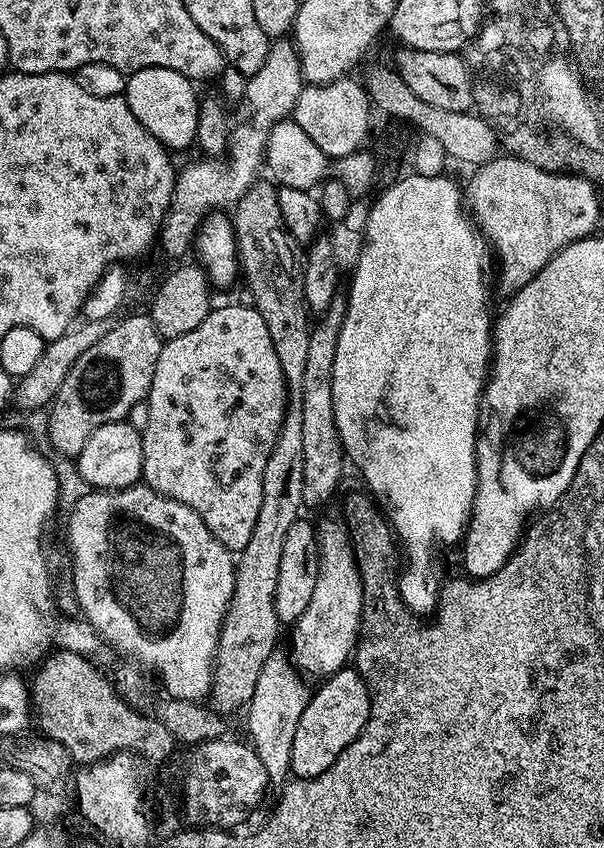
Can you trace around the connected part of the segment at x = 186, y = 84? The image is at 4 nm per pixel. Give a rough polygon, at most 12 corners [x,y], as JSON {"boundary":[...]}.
{"boundary":[[143,68],[122,89],[142,126],[169,150],[196,138],[193,81]]}

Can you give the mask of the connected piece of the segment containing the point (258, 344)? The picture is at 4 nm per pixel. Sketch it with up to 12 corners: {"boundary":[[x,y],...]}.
{"boundary":[[257,308],[169,339],[143,483],[234,554],[287,386]]}

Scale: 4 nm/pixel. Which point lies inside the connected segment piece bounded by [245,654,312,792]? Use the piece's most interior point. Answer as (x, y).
(280, 697)

